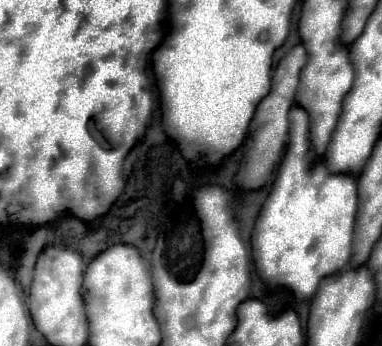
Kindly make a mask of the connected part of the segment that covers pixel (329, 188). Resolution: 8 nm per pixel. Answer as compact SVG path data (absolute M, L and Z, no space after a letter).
M293 106L289 110L289 146L285 158L279 166L279 174L273 182L273 190L269 192L259 218L253 228L253 260L259 276L269 286L285 286L297 298L311 298L321 282L321 278L337 274L341 268L347 266L351 258L351 238L355 226L355 212L357 212L357 176L353 174L329 174L323 158L315 158L313 162L307 160L309 152L309 116L305 108Z

